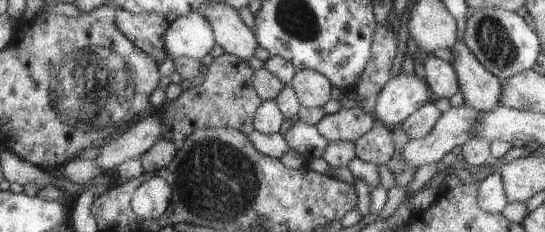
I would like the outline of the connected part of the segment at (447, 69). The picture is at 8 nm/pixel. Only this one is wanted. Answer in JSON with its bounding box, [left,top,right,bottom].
[424,56,459,98]

